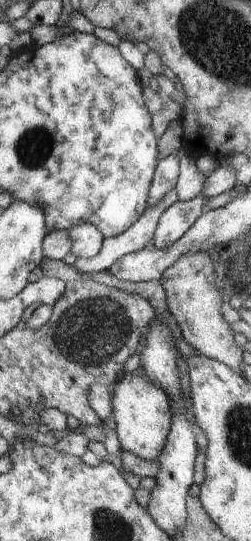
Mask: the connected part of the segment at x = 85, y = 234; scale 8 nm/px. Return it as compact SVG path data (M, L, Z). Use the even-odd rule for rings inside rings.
M77 219L77 223L73 227L69 227L69 239L71 239L71 253L77 259L89 259L95 257L99 253L99 249L103 247L103 233L101 229L97 229L95 225L83 223Z

